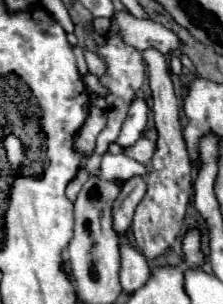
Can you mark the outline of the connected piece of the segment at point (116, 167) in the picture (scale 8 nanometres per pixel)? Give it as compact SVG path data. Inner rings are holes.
M106 152L102 158L102 172L100 178L118 178L118 180L128 180L132 176L148 176L150 174L150 166L148 164L140 164L132 158L128 158L126 154L110 154Z

